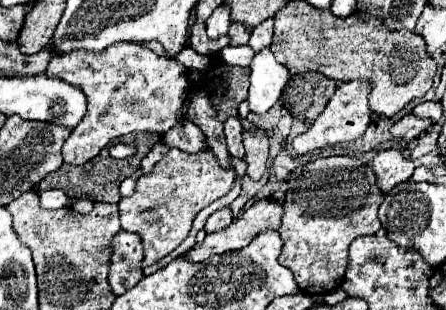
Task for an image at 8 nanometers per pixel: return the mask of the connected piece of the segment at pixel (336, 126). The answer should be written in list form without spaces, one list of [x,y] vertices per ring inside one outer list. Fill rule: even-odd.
[[[352,80],[352,82],[338,84],[338,88],[336,88],[334,96],[330,98],[330,102],[326,104],[324,112],[314,120],[314,124],[304,134],[300,134],[292,140],[294,152],[304,156],[318,148],[328,148],[328,146],[358,140],[366,132],[370,118],[372,118],[372,110],[368,108],[368,94],[370,94],[370,84],[366,80]]]

